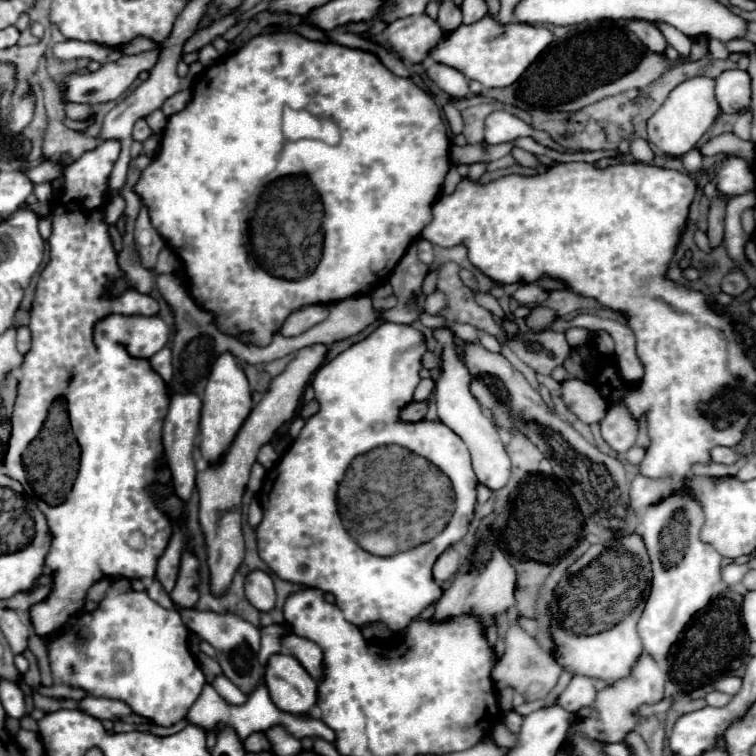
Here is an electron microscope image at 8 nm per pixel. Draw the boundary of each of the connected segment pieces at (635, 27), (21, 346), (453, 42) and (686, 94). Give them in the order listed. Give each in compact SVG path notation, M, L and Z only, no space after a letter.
M635 20L629 24L629 30L643 42L643 46L649 50L649 52L655 52L655 54L665 54L665 48L667 48L667 42L663 38L663 34L659 32L659 28L655 28L653 24L649 22L643 22L643 20Z
M27 326L17 328L17 350L25 354L29 350L29 344L31 344L31 330Z
M485 16L479 22L461 24L445 34L437 46L431 48L429 58L463 72L469 80L477 80L485 88L505 88L525 72L525 68L551 44L551 40L553 34L543 26L529 26L521 22L499 26L491 16Z
M691 78L673 88L665 104L647 120L647 140L671 158L683 158L689 150L693 150L721 112L713 94L713 86L715 80L711 78Z

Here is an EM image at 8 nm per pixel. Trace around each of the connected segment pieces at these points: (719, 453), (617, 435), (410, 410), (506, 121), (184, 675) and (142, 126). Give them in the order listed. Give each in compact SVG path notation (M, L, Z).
M715 446L713 452L711 452L711 458L713 458L713 462L719 462L719 464L727 464L727 466L731 466L731 464L735 464L741 456L739 456L733 448Z
M625 406L609 408L607 416L599 422L601 436L617 454L625 454L637 438L637 420L625 410Z
M411 402L409 406L405 406L399 414L399 420L403 422L419 422L425 418L427 412L427 402Z
M497 110L487 116L485 120L485 142L487 144L503 144L503 142L511 142L521 137L531 137L540 144L565 151L546 132L533 130L529 124L525 124L515 114Z
M121 592L109 594L95 612L83 614L65 636L49 642L49 662L57 678L69 686L83 688L91 696L123 700L131 710L143 718L149 718L157 726L171 726L185 718L191 704L201 694L205 676L193 660L187 646L189 630L177 610L167 610L153 602L147 592Z
M143 118L135 122L135 128L133 128L133 140L143 142L143 140L147 140L151 134L153 134L153 132L151 132L151 128L147 126L147 122L145 122Z

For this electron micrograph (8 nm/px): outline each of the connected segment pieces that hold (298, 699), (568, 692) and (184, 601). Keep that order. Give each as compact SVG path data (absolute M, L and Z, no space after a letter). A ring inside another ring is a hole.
M273 654L267 662L265 684L273 704L289 714L309 714L317 700L317 682L291 654Z
M573 676L573 680L565 688L565 692L557 698L557 702L567 712L577 714L581 708L591 706L595 696L597 696L597 692L593 688L593 680L591 678L587 678L587 676Z
M185 552L183 558L181 558L181 574L179 574L179 580L173 588L173 592L169 594L171 600L179 606L179 608L191 608L195 602L197 602L197 582L199 582L199 576L197 576L197 568L199 568L199 562L193 554Z

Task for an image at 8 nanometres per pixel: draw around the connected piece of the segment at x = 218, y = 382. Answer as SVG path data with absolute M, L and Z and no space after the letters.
M221 354L213 364L213 370L211 370L211 376L209 376L209 382L205 388L201 426L199 426L199 432L201 432L199 450L209 464L217 462L217 458L221 458L221 454L225 454L225 450L229 450L229 446L233 444L233 438L237 436L237 430L241 430L251 408L253 408L251 390L249 390L247 378L245 378L239 362L231 354Z

